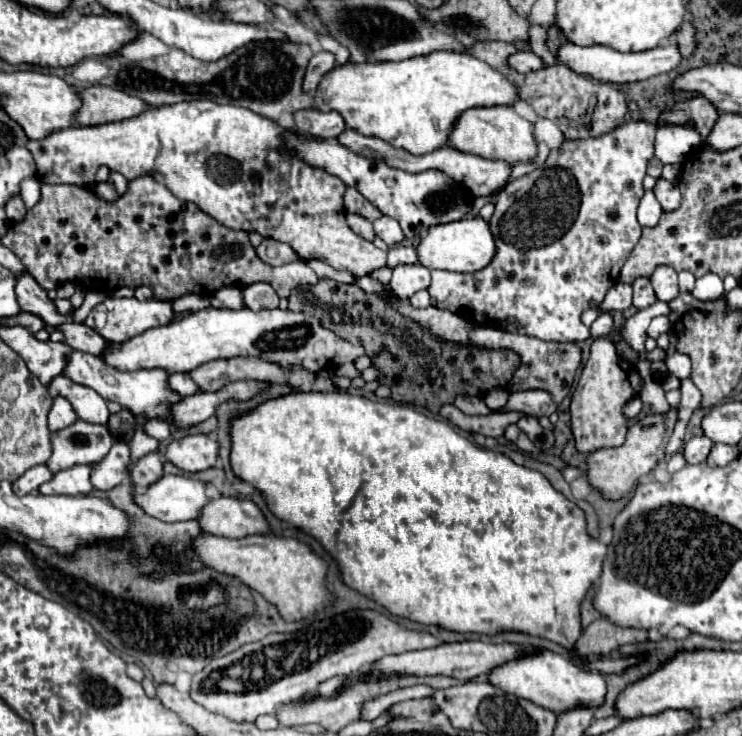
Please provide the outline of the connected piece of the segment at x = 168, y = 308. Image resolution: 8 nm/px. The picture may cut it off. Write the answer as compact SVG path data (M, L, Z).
M107 298L95 310L103 310L107 314L107 324L101 330L97 330L107 342L131 340L133 336L139 336L139 334L143 334L151 328L163 326L163 324L169 324L175 318L171 302L161 302L161 300L155 300L155 298L145 300L145 302L139 302L135 298Z

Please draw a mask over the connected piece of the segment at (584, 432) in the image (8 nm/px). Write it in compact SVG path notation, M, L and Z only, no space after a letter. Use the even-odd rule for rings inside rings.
M595 338L589 360L571 398L571 430L579 452L589 454L599 448L613 448L625 442L627 426L621 408L641 392L641 386L643 380L635 364L623 360L615 352L615 344L609 338Z

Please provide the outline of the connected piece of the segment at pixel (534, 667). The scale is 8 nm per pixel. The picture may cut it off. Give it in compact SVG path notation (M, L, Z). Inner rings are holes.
M543 650L541 654L535 654L535 656L523 656L519 660L513 660L495 668L495 672L489 674L489 682L509 694L531 700L537 706L543 706L557 714L567 712L571 708L579 708L579 706L597 708L605 702L605 694L607 694L607 684L603 674L583 670L577 664L569 662L567 656L561 656L549 650Z

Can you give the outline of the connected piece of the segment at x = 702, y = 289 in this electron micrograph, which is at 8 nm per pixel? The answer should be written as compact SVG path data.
M705 274L701 278L697 278L695 288L691 292L697 300L717 300L719 296L725 294L723 290L723 280L715 274Z

